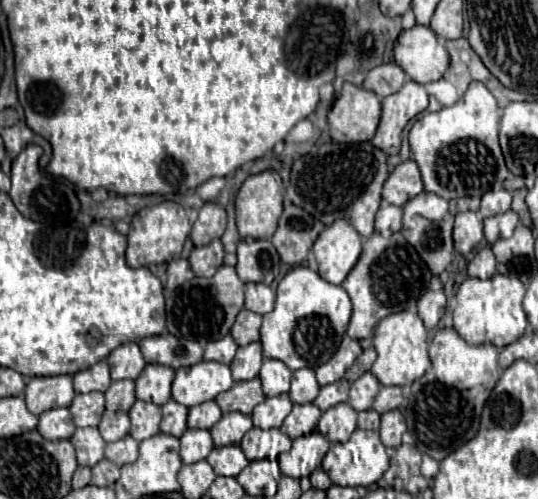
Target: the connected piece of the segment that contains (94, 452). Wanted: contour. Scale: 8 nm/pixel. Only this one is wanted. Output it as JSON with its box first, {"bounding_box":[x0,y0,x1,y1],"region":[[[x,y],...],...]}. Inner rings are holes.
{"bounding_box":[71,427,105,467],"region":[[[83,427],[77,429],[71,437],[71,443],[75,445],[77,451],[77,461],[79,465],[85,467],[93,467],[103,459],[103,449],[105,449],[105,441],[99,435],[97,427]]]}

